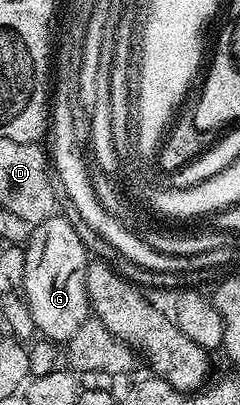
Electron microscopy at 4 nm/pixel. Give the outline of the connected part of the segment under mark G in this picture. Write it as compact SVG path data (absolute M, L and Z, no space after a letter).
M54 215L40 226L41 246L26 256L23 287L36 332L46 341L68 343L84 321L90 320L88 291L85 286L87 250L78 226Z

